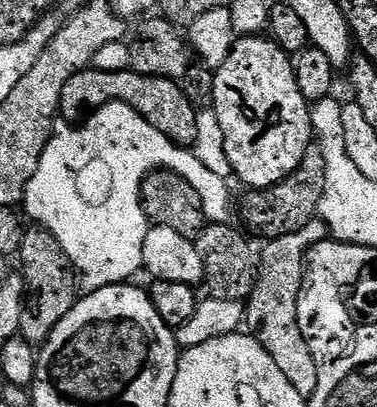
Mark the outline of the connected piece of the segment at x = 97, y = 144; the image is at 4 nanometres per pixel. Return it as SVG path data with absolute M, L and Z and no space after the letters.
M113 101L110 105L104 105L101 109L93 110L81 124L82 123L83 125L80 126L79 129L73 129L73 127L70 126L73 124L70 123L62 123L66 125L55 124L53 126L50 142L47 143L42 152L40 167L36 167L36 175L32 175L32 179L26 188L24 206L26 205L27 213L25 213L25 216L27 218L30 216L31 219L34 220L31 222L33 222L35 226L45 229L47 233L54 236L54 242L58 244L58 248L61 249L62 254L66 256L67 262L69 262L73 272L76 274L77 284L81 286L86 293L95 293L97 289L103 289L109 285L121 285L129 282L131 278L133 278L130 276L132 276L137 269L141 270L143 268L142 252L144 251L144 239L146 238L148 222L142 210L142 181L145 177L149 177L151 173L155 171L177 171L181 173L184 180L188 183L192 183L192 187L196 187L196 191L202 200L202 210L204 211L207 222L215 225L225 225L231 220L230 189L226 186L228 185L227 178L214 175L212 171L200 161L194 151L180 145L175 145L174 142L168 140L160 131L156 131L156 127L152 127L152 123L148 123L143 119L131 105L125 105L122 101Z

